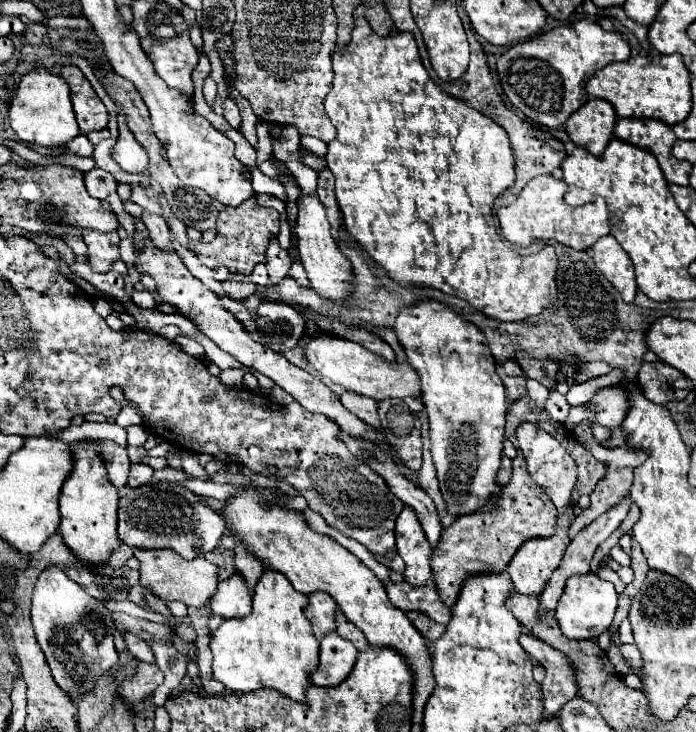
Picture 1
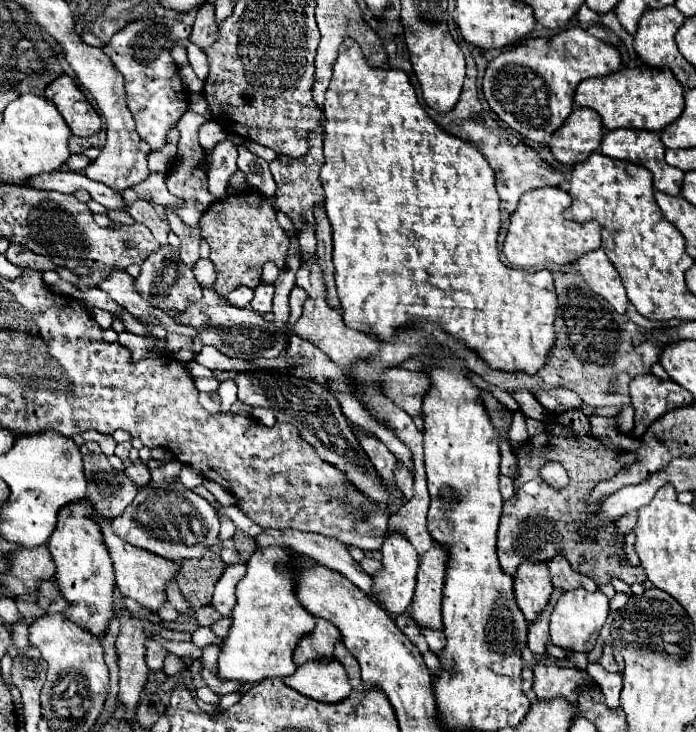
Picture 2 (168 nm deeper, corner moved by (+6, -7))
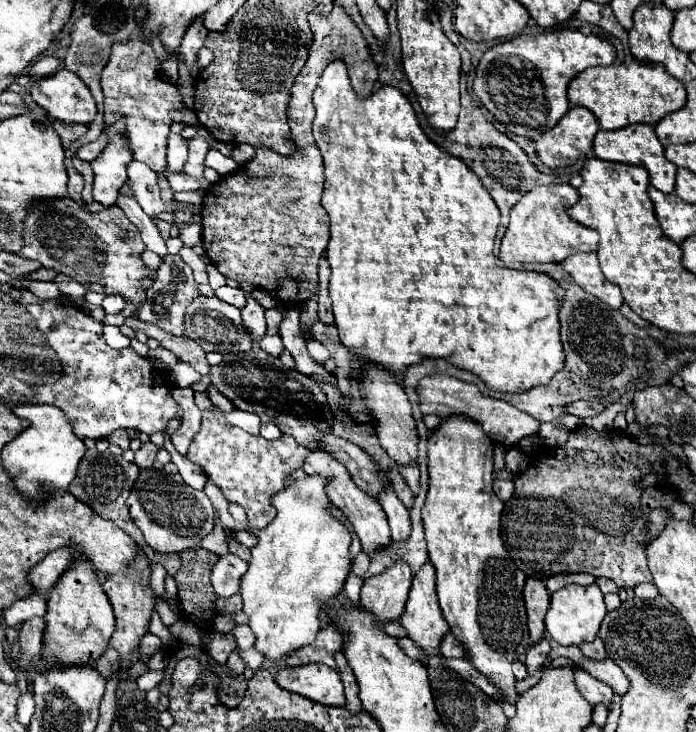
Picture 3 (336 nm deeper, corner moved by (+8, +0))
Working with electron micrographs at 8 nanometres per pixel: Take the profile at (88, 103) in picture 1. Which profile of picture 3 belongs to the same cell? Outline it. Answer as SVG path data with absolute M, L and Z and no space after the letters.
M65 68L33 82L29 92L35 104L61 122L89 124L97 114L89 88L79 80L79 76L75 76L75 72Z

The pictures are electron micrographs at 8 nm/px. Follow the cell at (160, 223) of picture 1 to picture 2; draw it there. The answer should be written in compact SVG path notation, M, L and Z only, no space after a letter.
M163 245L159 251L155 251L153 255L149 255L149 259L143 261L141 273L137 277L137 289L149 299L153 307L159 307L169 315L185 311L187 301L201 299L201 285L195 281L191 267L185 265L169 245Z

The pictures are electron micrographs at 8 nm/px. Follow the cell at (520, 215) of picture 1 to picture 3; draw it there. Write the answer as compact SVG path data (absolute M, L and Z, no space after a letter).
M569 184L535 186L511 208L511 222L501 240L499 258L503 262L563 262L575 252L595 252L599 234L583 228L567 216L567 208L576 204L579 192Z

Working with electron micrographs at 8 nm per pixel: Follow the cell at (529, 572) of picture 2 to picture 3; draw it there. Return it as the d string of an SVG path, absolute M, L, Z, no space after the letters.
M527 578L525 584L525 608L527 608L527 626L529 626L529 638L531 642L539 642L545 638L545 624L543 618L549 610L549 592L541 580Z

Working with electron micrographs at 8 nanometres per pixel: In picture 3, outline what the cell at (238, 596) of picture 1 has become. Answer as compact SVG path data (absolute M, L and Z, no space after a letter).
M225 554L217 560L213 566L211 582L215 588L215 594L221 598L231 598L233 594L239 592L239 580L247 572L247 562L243 562L235 554Z

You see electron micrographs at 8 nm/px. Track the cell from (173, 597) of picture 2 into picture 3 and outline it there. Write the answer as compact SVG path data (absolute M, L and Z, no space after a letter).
M93 454L93 458L87 456L87 458L81 460L81 464L79 464L79 468L77 468L77 476L75 476L75 480L73 480L69 492L71 492L73 496L77 496L81 502L85 502L87 506L91 506L101 518L111 520L113 524L117 524L123 532L127 532L127 534L137 542L137 546L147 554L147 558L149 558L151 562L161 564L167 574L175 576L181 566L179 554L159 554L157 550L153 550L153 548L143 540L143 534L139 532L139 528L137 528L137 526L133 524L133 520L129 518L129 510L127 510L127 506L125 506L125 500L127 500L127 496L129 496L129 492L131 492L131 486L133 486L133 482L137 480L137 476L139 476L139 468L137 468L133 462L127 462L127 460L123 460L121 456L109 456L109 458L107 458L107 456L101 456L101 454L99 454L99 456Z

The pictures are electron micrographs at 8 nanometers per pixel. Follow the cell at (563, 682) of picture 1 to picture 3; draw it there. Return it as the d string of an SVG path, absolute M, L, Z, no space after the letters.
M585 670L575 672L575 682L577 682L579 692L589 700L589 704L593 704L593 706L595 706L595 704L605 704L605 706L611 710L613 690L611 690L607 684L595 680L595 678L593 678L589 672L585 672Z

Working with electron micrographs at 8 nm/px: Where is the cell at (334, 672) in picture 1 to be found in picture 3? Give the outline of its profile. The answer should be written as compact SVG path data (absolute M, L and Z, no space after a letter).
M307 664L297 668L281 668L275 682L293 694L309 698L323 706L343 706L345 694L339 672L325 664Z

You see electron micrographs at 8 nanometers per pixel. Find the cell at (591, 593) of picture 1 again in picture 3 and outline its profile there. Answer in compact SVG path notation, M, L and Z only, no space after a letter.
M569 584L569 586L557 590L555 594L551 594L551 606L545 616L545 628L547 628L547 634L561 646L591 642L591 640L595 640L605 614L607 614L607 610L605 610L605 602L603 602L603 594L597 584L591 584L591 586Z

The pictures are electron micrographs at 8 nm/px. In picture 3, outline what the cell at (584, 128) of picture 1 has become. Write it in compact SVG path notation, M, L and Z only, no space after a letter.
M571 106L555 128L539 136L535 152L549 168L571 166L579 154L593 148L593 138L599 130L595 116L583 106Z

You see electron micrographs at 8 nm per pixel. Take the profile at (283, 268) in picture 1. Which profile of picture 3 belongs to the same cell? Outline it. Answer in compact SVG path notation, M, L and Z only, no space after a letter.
M247 300L247 306L241 310L241 318L243 318L243 328L251 334L251 340L259 342L267 332L265 310L255 300Z

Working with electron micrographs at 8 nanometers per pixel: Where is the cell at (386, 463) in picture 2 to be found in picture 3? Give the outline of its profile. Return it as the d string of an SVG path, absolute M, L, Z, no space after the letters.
M387 482L385 492L381 492L379 502L389 518L389 526L391 526L391 538L395 542L399 540L407 540L407 536L411 534L411 520L409 520L409 512L407 508L399 502L399 498L395 496L391 484Z

